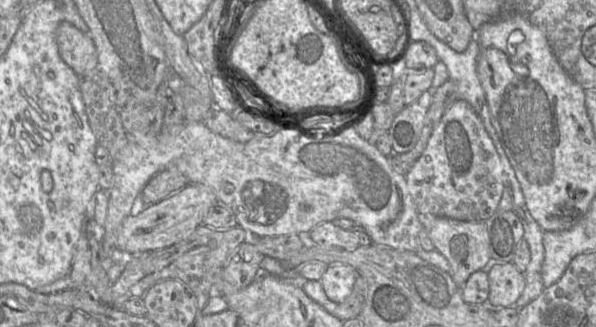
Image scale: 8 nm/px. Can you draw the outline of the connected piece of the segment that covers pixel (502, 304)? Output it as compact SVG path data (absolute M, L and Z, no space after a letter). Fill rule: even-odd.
M512 262L495 263L488 272L489 295L487 304L491 308L506 308L513 306L521 296L525 287L525 277Z

